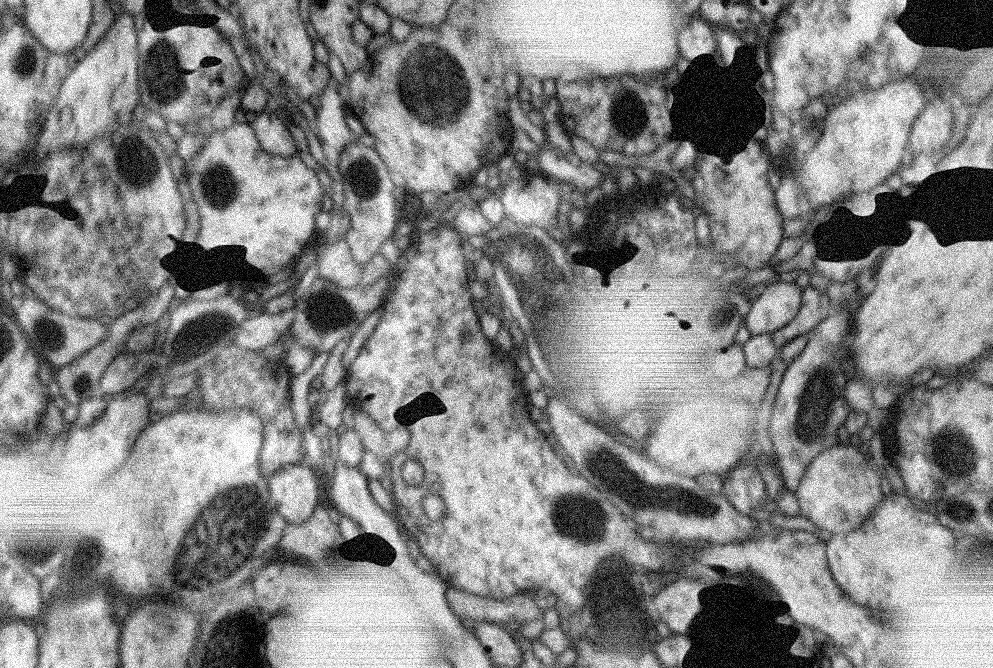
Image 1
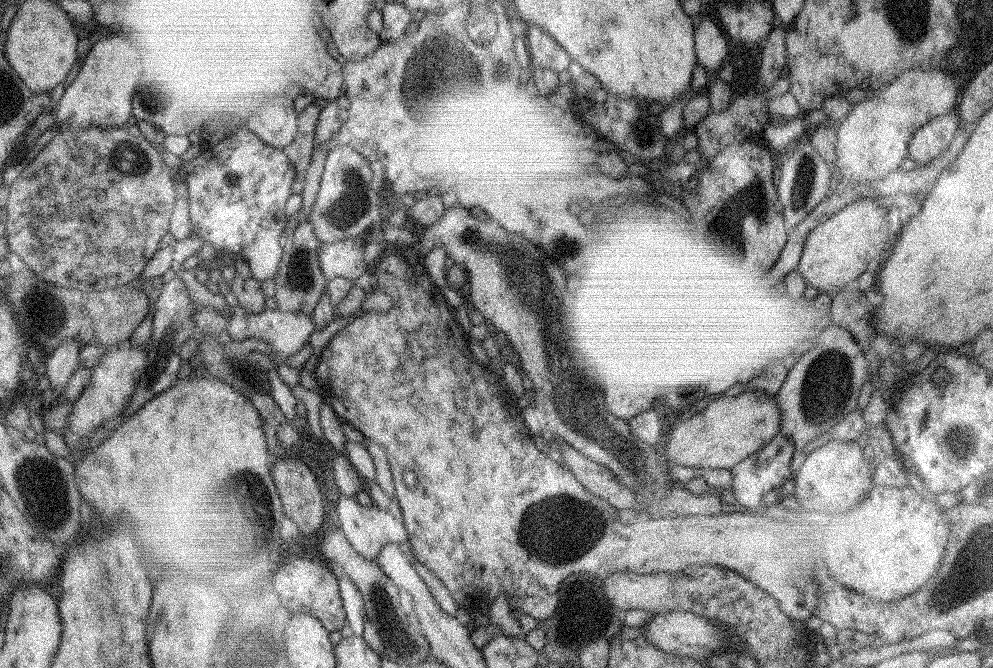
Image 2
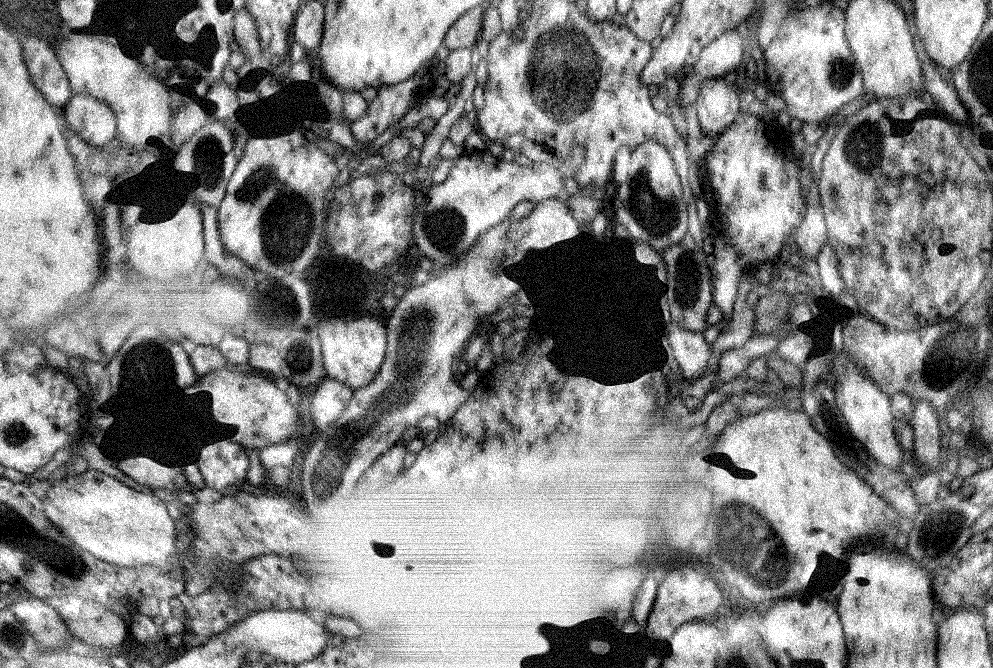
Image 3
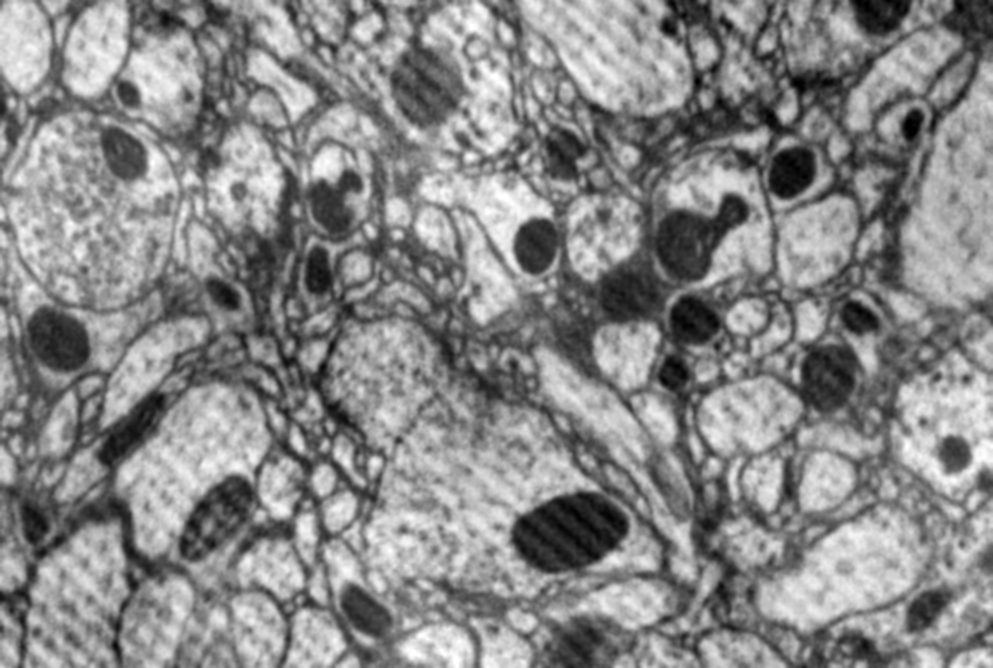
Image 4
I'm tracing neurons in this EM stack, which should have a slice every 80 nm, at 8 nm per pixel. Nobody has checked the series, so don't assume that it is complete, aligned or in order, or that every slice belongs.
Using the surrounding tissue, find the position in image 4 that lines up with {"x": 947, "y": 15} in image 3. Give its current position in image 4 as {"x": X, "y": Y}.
{"x": 24, "y": 36}

